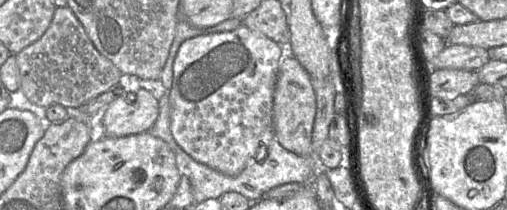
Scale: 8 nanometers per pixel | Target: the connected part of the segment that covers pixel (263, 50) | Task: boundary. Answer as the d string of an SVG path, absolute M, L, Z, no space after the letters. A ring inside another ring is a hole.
M244 24L232 31L198 35L185 40L173 65L173 84L167 91L170 129L178 145L195 161L228 176L239 175L249 160L263 161L274 138L273 93L286 49Z

